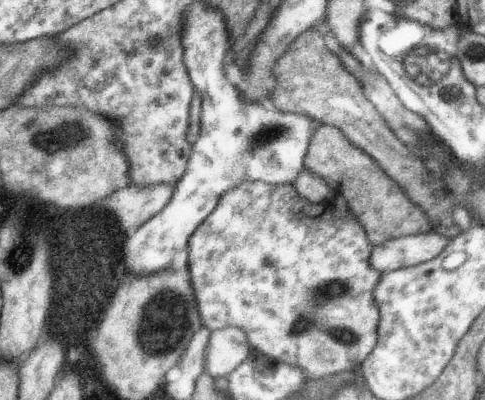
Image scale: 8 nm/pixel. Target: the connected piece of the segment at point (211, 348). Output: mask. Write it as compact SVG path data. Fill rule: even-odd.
M228 326L211 332L205 354L205 373L213 379L227 379L253 352L247 335L240 328Z

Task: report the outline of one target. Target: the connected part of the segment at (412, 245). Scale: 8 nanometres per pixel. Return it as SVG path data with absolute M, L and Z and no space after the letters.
M437 230L390 239L373 245L369 263L381 273L415 267L436 258L449 241L448 235Z

